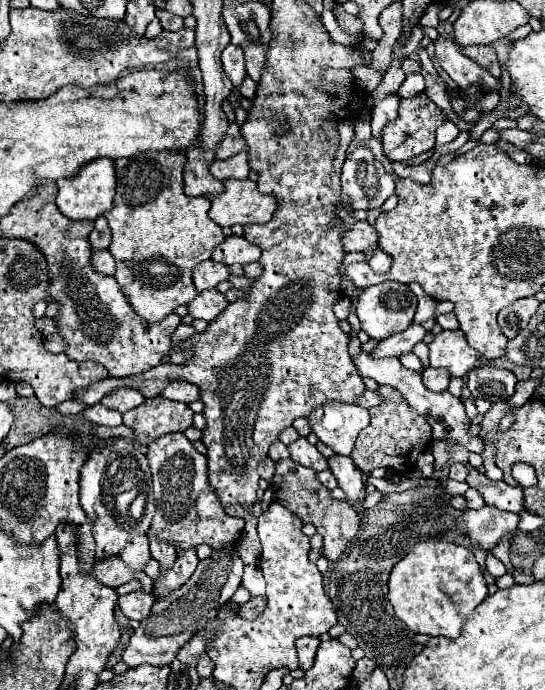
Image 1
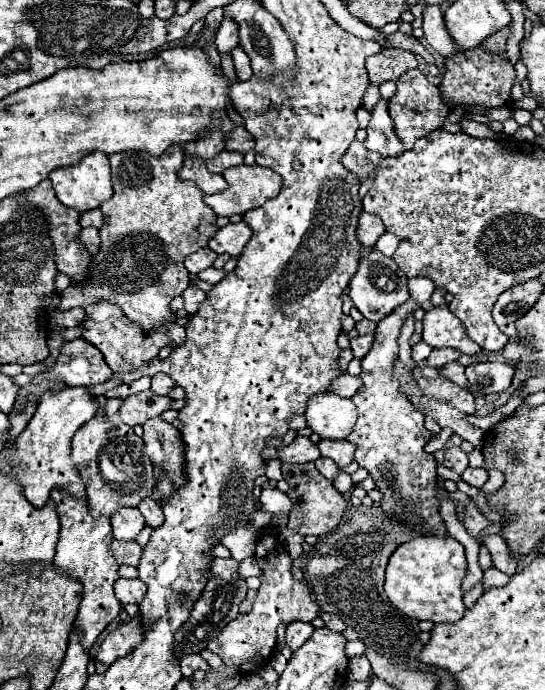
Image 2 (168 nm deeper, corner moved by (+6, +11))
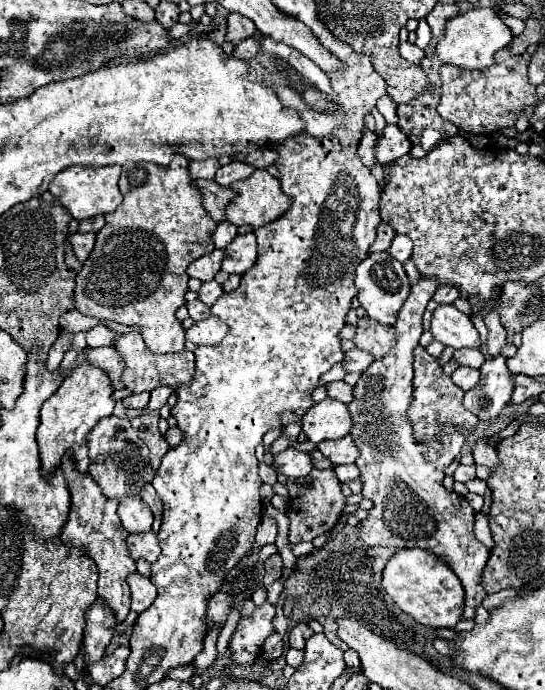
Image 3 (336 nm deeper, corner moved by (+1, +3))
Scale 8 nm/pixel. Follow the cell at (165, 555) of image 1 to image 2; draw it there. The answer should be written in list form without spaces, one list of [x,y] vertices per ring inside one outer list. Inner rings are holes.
[[[146,496],[146,498],[138,504],[138,510],[140,510],[142,516],[146,518],[146,524],[152,526],[152,528],[158,528],[158,526],[164,522],[164,514],[162,514],[158,502],[152,500],[150,496]]]

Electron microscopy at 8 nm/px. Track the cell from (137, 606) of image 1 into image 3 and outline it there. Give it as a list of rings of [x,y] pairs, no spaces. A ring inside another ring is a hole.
[[[133,572],[127,578],[127,584],[131,588],[131,610],[135,610],[137,614],[147,610],[153,604],[155,596],[157,596],[157,590],[151,584],[151,580],[141,576],[141,574],[137,574],[137,572]]]

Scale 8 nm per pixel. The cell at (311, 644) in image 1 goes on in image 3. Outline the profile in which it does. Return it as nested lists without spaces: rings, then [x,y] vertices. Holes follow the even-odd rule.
[[[299,622],[295,628],[289,630],[289,648],[297,648],[297,650],[303,650],[305,648],[305,642],[313,636],[313,630],[305,624],[305,622]]]

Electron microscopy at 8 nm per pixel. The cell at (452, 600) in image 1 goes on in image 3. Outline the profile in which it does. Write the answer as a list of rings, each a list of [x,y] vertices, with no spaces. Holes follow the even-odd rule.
[[[421,548],[399,550],[387,562],[381,584],[401,610],[423,626],[455,628],[455,624],[461,622],[463,596],[465,596],[463,586],[457,574],[451,570],[451,566],[445,564],[439,556],[433,556],[433,552],[429,550],[421,550]]]

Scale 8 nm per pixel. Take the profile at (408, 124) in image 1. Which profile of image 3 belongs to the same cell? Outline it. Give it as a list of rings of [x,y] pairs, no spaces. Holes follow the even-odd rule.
[[[425,90],[409,104],[397,106],[397,126],[405,132],[405,136],[409,136],[413,144],[411,156],[415,158],[423,158],[441,138],[457,134],[457,128],[437,114],[437,104],[439,96]]]

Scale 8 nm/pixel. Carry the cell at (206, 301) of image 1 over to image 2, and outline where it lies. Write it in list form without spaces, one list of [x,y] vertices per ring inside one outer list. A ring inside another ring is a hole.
[[[190,286],[190,288],[186,288],[186,290],[182,292],[182,298],[184,298],[184,308],[186,308],[186,312],[188,312],[188,314],[194,314],[194,312],[200,308],[200,304],[206,300],[206,294],[204,294],[202,290],[198,290],[196,286]]]

